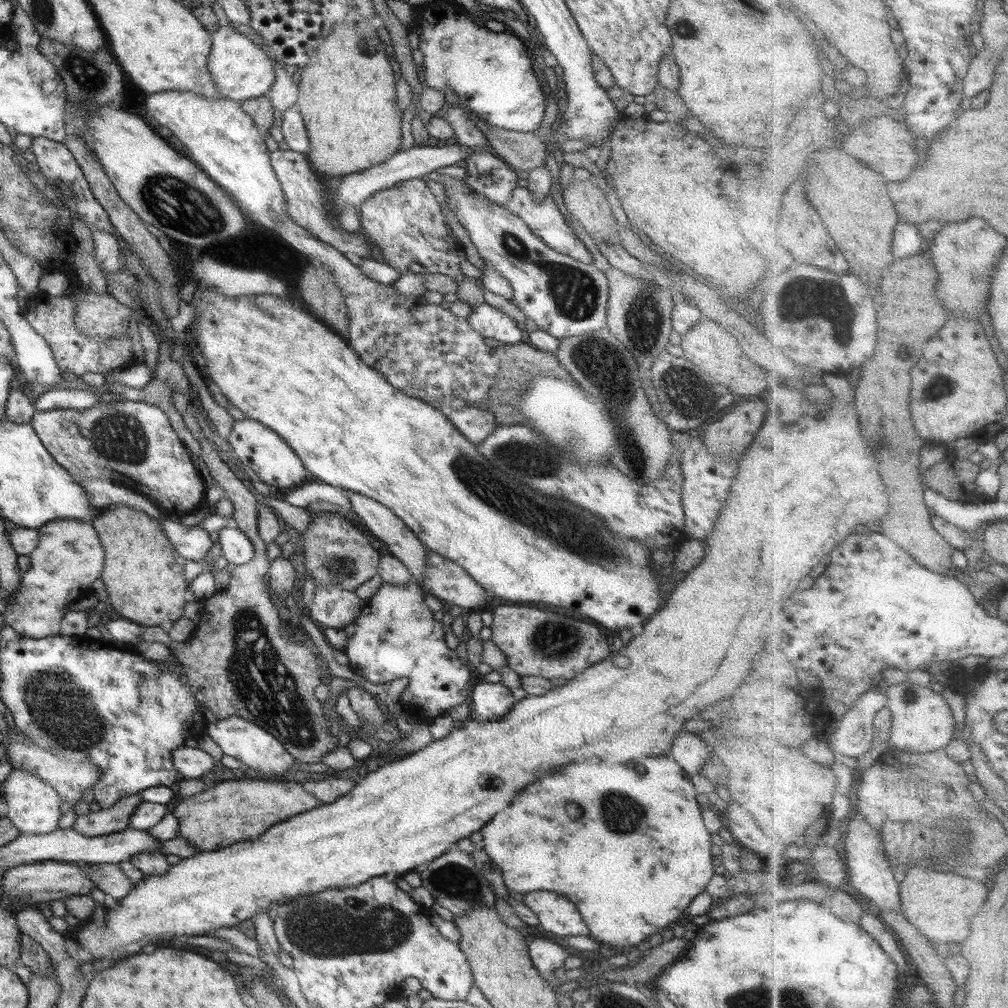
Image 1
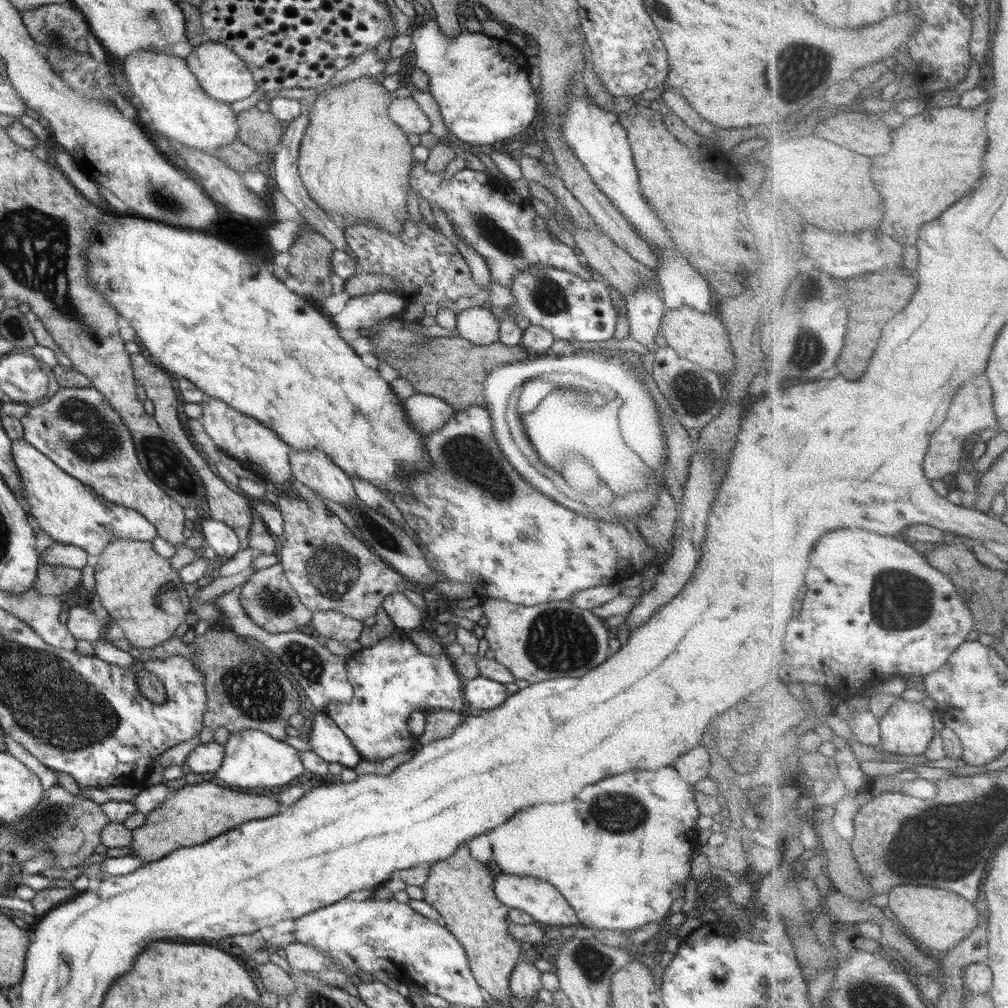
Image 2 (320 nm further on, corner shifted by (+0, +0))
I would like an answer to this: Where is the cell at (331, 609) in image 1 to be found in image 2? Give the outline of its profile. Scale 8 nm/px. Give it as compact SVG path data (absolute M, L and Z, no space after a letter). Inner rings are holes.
M332 610L313 612L311 622L315 635L319 639L325 641L330 638L345 646L350 645L350 642L358 641L360 632L364 628L362 620L354 620L341 612Z

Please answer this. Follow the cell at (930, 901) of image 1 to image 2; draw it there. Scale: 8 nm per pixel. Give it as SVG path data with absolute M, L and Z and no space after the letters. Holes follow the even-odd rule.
M900 885L890 894L890 908L916 942L926 944L932 952L938 950L942 956L973 936L980 926L980 910L976 904L958 896L958 892L942 888Z

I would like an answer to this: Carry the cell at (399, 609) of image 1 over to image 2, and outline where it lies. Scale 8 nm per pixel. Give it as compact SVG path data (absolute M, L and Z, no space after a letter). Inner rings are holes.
M396 629L389 638L377 642L376 646L362 648L360 652L348 656L346 671L348 681L354 688L352 702L330 703L324 708L324 713L351 740L361 758L368 762L380 762L405 750L415 749L417 737L408 729L408 720L412 712L429 713L434 710L466 712L467 710L462 677L456 673L452 658L446 653L436 657L420 653L414 642L408 639L408 634L402 630Z

